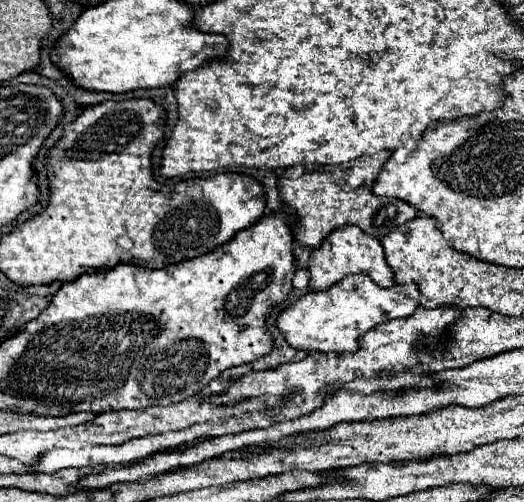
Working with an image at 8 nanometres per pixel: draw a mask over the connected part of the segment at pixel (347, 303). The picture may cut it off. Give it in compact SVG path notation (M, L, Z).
M348 276L328 290L308 292L294 304L284 308L276 326L284 340L296 350L318 350L318 352L354 352L358 348L358 336L370 328L410 316L418 306L418 288L414 284L394 284L390 288L376 286L368 276Z

